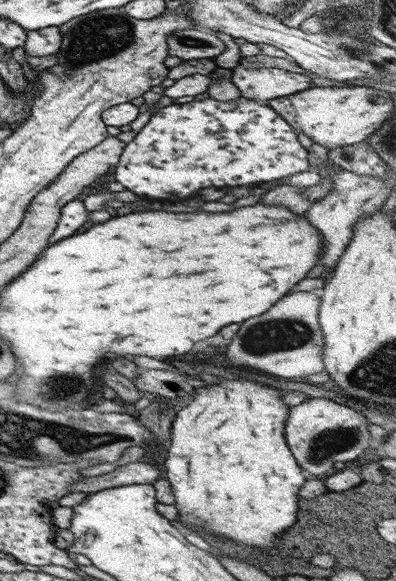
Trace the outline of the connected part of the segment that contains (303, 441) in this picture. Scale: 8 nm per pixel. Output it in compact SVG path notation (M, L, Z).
M307 398L288 408L284 423L284 443L305 479L324 480L332 475L334 464L350 464L371 446L368 420L354 409L327 398Z

